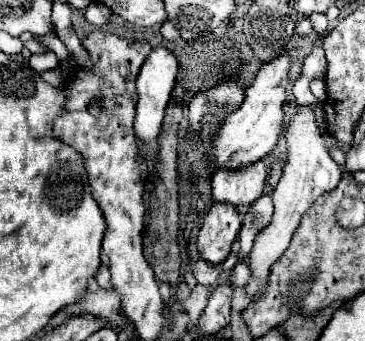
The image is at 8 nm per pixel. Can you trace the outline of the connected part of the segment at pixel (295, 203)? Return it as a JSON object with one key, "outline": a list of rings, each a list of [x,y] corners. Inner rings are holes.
{"outline":[[[311,107],[295,109],[295,115],[291,117],[291,121],[287,125],[285,139],[287,139],[287,163],[283,167],[279,183],[275,185],[275,189],[271,193],[275,213],[271,217],[271,225],[267,225],[267,229],[263,229],[263,233],[259,233],[259,237],[255,237],[255,245],[249,253],[251,277],[245,285],[245,291],[251,301],[259,299],[265,293],[271,265],[289,247],[289,241],[291,241],[295,229],[299,227],[299,221],[305,215],[305,211],[315,203],[317,197],[321,197],[327,191],[333,191],[341,179],[341,167],[329,157],[321,129],[317,125],[317,119],[315,119],[315,113]]]}

